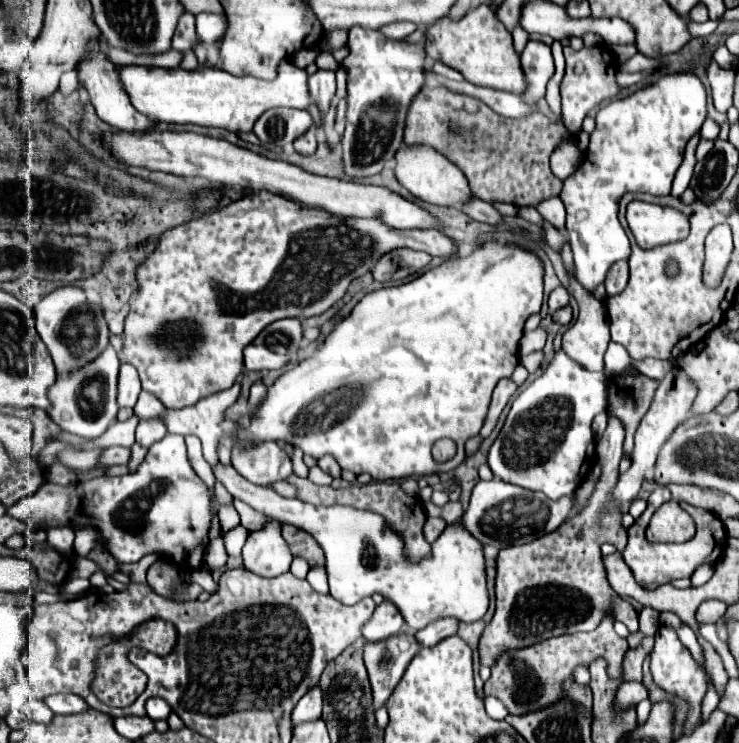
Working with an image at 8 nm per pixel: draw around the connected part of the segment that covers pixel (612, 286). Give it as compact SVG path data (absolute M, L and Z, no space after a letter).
M620 260L614 264L614 268L610 268L608 276L606 276L606 294L608 296L618 296L628 282L628 260Z

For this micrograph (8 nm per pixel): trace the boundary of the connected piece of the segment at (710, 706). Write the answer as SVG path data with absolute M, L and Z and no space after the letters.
M706 672L706 682L708 682L708 690L706 690L706 696L702 700L702 722L706 722L710 718L710 714L716 710L718 700L720 700L720 696L716 692L716 686L714 686L714 682L712 682L708 672Z

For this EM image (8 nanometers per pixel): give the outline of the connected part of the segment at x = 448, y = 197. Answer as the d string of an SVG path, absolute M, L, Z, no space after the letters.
M404 146L396 154L396 178L398 182L410 190L414 196L418 196L424 202L436 204L436 206L452 206L452 208L462 208L468 204L474 194L470 192L468 178L458 170L456 164L450 164L440 152L434 152L434 148L426 146Z

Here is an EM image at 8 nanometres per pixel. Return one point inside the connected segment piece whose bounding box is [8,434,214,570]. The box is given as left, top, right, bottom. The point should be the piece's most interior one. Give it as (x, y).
(164, 508)

